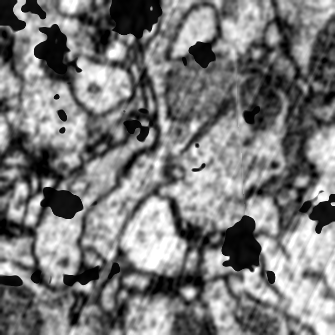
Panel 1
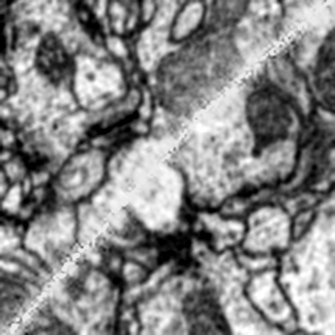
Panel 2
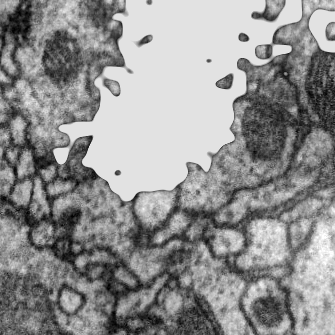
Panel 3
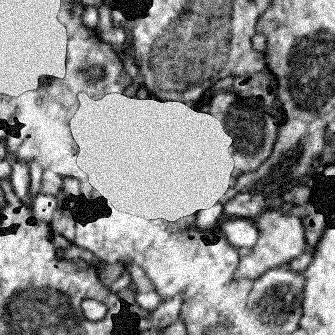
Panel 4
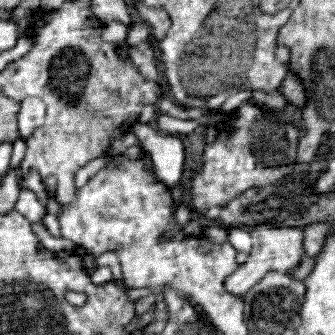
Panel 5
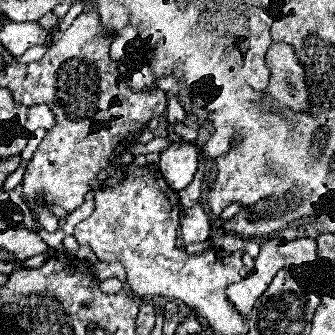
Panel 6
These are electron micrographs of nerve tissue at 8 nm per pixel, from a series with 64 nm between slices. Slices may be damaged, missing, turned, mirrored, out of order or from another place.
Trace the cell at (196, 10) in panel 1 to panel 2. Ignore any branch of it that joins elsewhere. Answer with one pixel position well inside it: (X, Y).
(188, 21)

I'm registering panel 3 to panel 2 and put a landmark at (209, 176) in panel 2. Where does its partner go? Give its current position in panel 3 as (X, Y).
(202, 185)

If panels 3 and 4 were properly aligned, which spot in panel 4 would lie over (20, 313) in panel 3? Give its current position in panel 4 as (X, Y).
(41, 323)

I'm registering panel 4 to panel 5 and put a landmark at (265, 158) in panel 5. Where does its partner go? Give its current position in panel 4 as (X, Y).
(244, 148)

